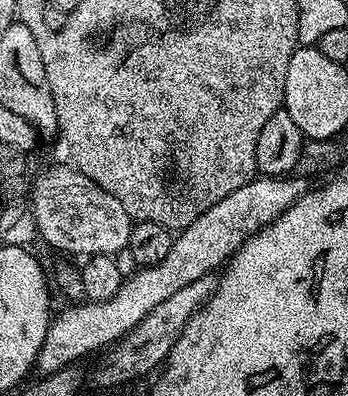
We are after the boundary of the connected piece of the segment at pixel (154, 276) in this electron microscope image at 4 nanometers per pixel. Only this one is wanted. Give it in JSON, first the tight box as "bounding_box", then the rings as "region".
{"bounding_box":[35,177,309,376],"region":[[[254,177],[246,185],[234,189],[234,193],[226,193],[222,201],[210,205],[206,213],[202,213],[191,225],[183,228],[173,238],[170,253],[166,253],[166,257],[162,257],[158,265],[133,270],[133,275],[129,279],[127,276],[121,282],[114,297],[97,303],[80,301],[66,306],[68,308],[57,315],[55,312],[46,329],[42,349],[36,357],[35,370],[40,370],[41,376],[53,375],[61,368],[73,364],[76,361],[74,359],[80,358],[87,351],[105,348],[130,329],[137,327],[142,317],[162,305],[166,297],[174,297],[174,293],[190,285],[190,281],[198,281],[198,277],[211,275],[217,269],[223,268],[249,235],[277,219],[309,190],[307,178],[292,178],[294,177]]]}

